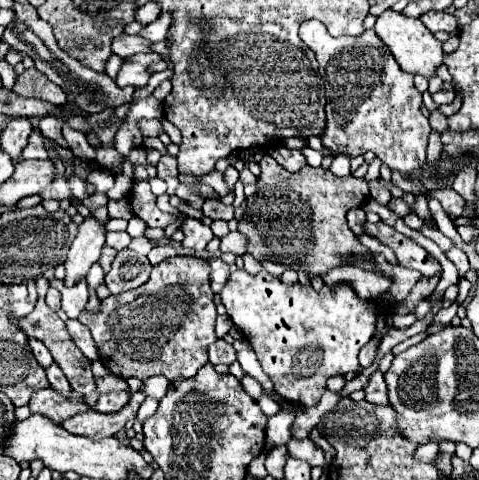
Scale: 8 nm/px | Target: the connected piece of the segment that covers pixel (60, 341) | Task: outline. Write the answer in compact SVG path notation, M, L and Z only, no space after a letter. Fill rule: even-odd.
M37 276L37 278L35 278L35 282L37 282L37 292L39 292L37 306L35 306L35 310L33 310L27 318L19 320L19 324L25 328L25 332L27 332L29 336L33 336L33 338L41 340L41 342L49 348L49 352L51 352L51 356L53 356L55 364L63 370L63 374L67 376L67 380L69 380L69 384L71 384L71 388L73 388L75 392L79 392L79 394L91 394L91 392L95 390L95 378L93 378L91 368L89 368L89 364L91 364L91 362L89 362L89 360L85 360L83 352L77 348L77 344L75 344L75 342L73 342L73 338L69 336L65 322L57 316L57 312L53 312L53 310L45 304L45 294L47 294L49 282L47 282L43 276Z

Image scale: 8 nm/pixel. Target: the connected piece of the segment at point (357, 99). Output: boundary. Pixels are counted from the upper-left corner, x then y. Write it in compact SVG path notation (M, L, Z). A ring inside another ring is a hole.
M307 20L299 28L299 38L315 52L319 62L319 76L325 82L325 96L327 96L327 126L323 130L321 142L329 150L329 156L347 156L355 158L365 152L375 152L383 164L401 174L409 174L425 164L427 140L431 134L431 126L427 116L419 112L421 108L421 92L413 84L413 76L401 72L399 64L395 62L389 48L381 42L375 30L365 30L359 36L339 36L331 38L325 32L325 26L317 20Z

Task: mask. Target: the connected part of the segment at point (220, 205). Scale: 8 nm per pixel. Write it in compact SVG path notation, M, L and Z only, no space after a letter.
M205 200L203 214L213 220L231 220L233 218L233 206L225 204L221 200Z

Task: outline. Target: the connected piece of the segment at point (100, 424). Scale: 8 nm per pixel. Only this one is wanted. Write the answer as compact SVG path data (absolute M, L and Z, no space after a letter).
M137 390L137 392L133 392L131 400L119 412L105 416L95 410L83 410L83 412L75 414L73 418L65 420L61 426L71 434L81 434L81 436L87 436L93 440L109 438L109 436L115 436L119 430L123 430L125 422L135 420L137 410L143 404L143 400L145 400L145 394L141 390Z

